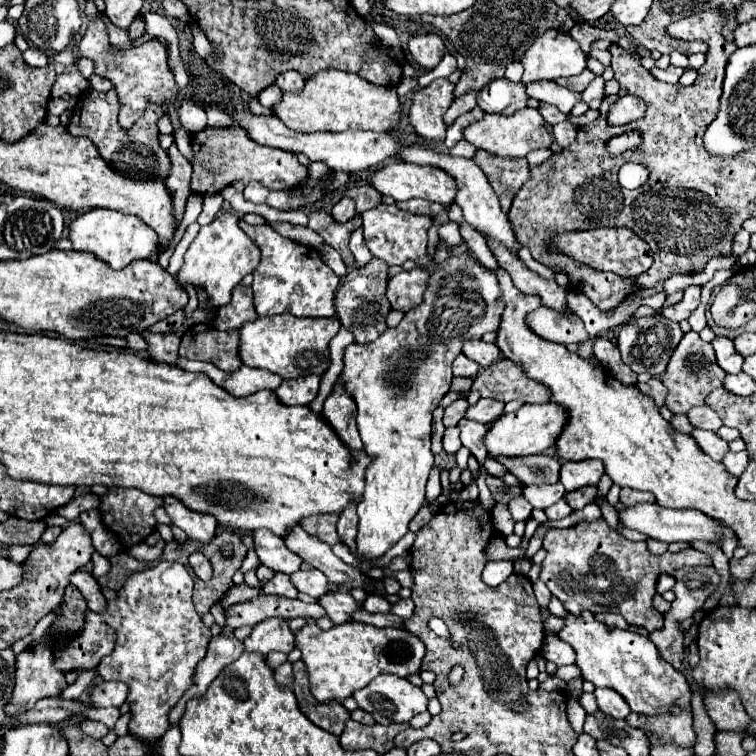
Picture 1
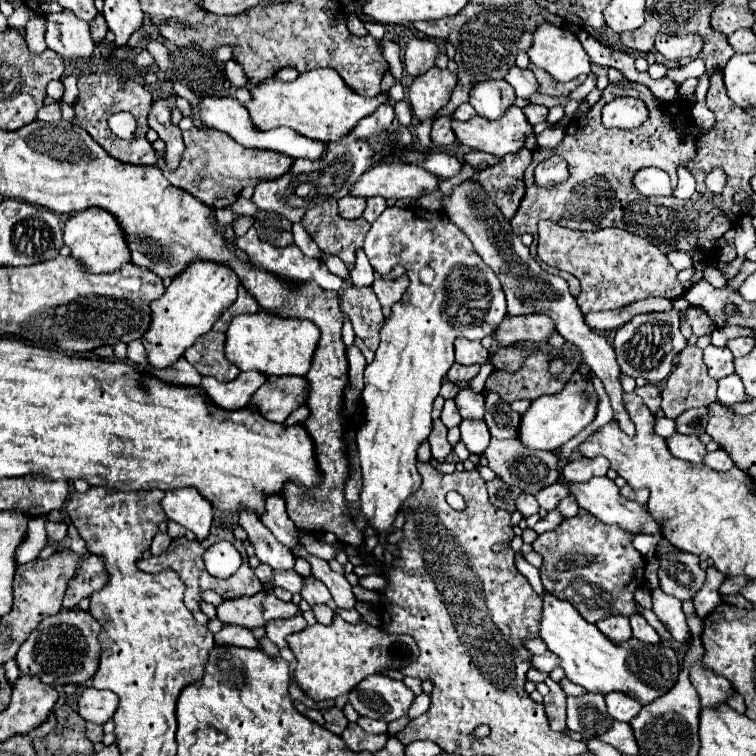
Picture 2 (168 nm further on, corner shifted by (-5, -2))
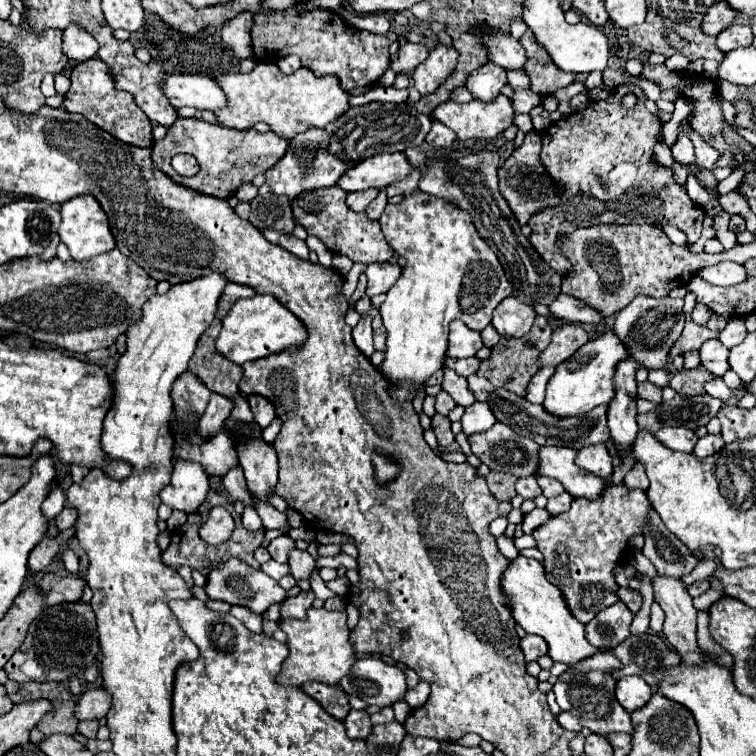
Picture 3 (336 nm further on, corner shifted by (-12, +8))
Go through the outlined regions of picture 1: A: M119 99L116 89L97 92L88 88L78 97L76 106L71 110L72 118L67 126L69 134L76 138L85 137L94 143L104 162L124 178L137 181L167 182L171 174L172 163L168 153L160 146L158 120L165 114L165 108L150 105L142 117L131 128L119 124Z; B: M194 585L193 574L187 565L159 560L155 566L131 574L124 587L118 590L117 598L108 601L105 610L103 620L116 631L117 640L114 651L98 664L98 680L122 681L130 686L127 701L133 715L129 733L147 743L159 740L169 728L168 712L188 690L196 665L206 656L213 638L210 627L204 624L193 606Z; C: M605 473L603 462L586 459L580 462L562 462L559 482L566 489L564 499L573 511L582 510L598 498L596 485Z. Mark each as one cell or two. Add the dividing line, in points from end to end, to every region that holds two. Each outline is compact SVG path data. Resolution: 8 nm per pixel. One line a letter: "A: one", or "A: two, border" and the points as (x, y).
A: one
B: one
C: two, border (595, 486), (593, 484), (584, 485), (567, 493)

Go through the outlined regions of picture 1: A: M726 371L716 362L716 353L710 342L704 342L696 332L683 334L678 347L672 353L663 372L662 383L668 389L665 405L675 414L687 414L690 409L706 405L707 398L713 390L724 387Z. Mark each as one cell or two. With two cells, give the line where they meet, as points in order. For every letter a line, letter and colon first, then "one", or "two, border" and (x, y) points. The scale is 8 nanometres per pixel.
A: one

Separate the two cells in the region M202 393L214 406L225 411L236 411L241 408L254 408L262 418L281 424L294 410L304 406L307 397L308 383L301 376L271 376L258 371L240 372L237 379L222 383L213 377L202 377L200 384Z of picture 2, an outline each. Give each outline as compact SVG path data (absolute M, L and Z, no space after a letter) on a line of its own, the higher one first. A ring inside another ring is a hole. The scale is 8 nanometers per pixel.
M240 372L237 379L229 383L222 383L213 377L202 377L200 389L214 406L225 411L236 411L246 408L250 396L253 396L267 376L263 372Z
M271 376L267 377L265 384L262 384L261 388L250 396L247 407L254 408L258 415L262 418L281 424L285 422L285 419L291 415L294 410L304 406L305 399L307 397L308 383L306 383L304 377L301 376Z

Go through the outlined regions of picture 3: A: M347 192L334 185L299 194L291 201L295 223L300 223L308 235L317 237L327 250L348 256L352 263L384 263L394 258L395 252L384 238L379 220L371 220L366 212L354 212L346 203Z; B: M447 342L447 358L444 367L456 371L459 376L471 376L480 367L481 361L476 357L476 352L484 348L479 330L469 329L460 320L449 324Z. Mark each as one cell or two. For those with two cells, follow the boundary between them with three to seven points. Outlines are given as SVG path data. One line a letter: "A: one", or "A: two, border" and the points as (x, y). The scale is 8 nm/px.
A: one
B: two, border (475, 356), (462, 358), (447, 357)

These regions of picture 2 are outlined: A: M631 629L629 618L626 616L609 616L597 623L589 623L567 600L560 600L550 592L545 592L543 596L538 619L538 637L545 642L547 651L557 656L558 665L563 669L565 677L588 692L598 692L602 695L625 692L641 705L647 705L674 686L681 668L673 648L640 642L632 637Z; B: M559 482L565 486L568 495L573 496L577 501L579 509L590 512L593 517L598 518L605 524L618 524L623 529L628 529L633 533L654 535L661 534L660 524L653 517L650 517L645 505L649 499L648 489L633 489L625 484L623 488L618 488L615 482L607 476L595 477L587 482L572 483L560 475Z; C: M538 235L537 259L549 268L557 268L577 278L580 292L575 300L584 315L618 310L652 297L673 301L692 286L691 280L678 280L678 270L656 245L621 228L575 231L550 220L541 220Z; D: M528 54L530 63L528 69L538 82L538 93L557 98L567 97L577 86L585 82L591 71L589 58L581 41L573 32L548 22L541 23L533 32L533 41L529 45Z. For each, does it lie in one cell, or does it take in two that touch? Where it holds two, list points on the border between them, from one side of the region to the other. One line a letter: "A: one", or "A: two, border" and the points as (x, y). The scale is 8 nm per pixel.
A: two, border (596, 623), (596, 627), (607, 638), (616, 643), (624, 642), (632, 637)
B: two, border (619, 488), (618, 491), (627, 499), (641, 503), (644, 506)
C: one
D: two, border (530, 63), (534, 63), (558, 81), (563, 82), (581, 74), (586, 75)

